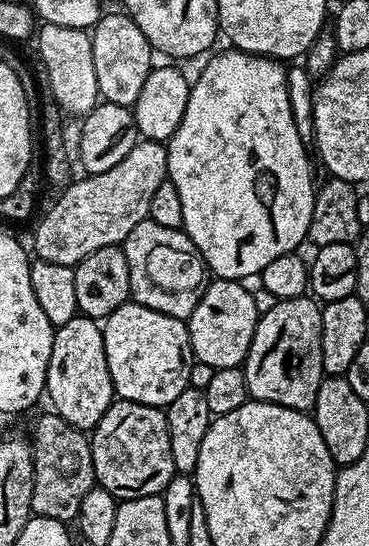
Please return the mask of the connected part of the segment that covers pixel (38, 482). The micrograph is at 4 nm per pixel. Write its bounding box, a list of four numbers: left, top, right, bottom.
[30,412,97,524]

